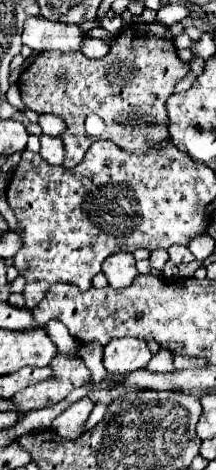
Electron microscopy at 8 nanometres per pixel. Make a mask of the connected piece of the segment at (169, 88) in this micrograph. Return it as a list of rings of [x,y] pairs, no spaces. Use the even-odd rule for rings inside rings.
[[[129,23],[121,31],[121,35],[115,39],[115,43],[111,45],[109,55],[105,55],[103,59],[89,59],[79,51],[67,53],[67,55],[57,53],[57,51],[43,51],[21,73],[17,83],[19,83],[21,99],[29,111],[35,111],[37,115],[53,113],[53,115],[59,115],[67,123],[67,129],[59,137],[63,139],[63,147],[65,147],[63,167],[73,169],[83,161],[91,143],[95,143],[99,139],[115,141],[115,145],[123,147],[123,151],[127,151],[127,153],[145,153],[145,151],[151,151],[153,147],[157,147],[159,143],[163,143],[163,139],[169,139],[169,115],[167,115],[165,103],[173,95],[175,83],[179,79],[183,79],[189,71],[191,71],[189,63],[183,63],[177,57],[177,49],[175,49],[171,33],[165,25],[161,25],[161,23],[141,23],[141,25]],[[59,73],[65,73],[67,79],[59,81],[57,79]],[[91,113],[99,115],[105,121],[105,131],[97,137],[85,133],[85,119]]]

